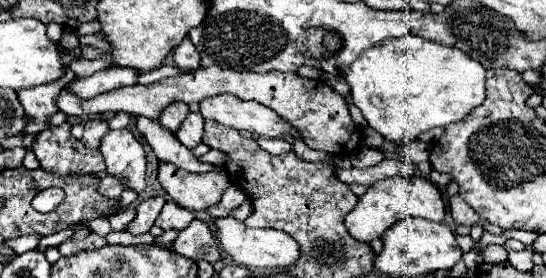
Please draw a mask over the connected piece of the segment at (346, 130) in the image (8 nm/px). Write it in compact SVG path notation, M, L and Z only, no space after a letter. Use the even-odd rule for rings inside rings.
M208 66L208 68L198 68L194 72L188 72L188 74L182 74L176 78L164 78L164 80L158 80L148 86L134 84L134 86L118 88L114 92L106 92L106 94L94 96L90 100L78 100L78 96L74 96L74 92L66 92L66 86L64 86L56 98L56 106L64 114L80 116L80 118L96 116L102 112L128 112L134 116L146 116L146 118L154 120L174 100L192 104L192 102L202 102L208 96L216 96L216 94L224 94L224 92L234 94L242 100L256 100L256 102L264 104L266 108L278 112L278 116L282 116L284 120L294 124L294 128L298 128L302 140L314 150L342 156L342 154L352 152L360 144L360 130L356 128L356 124L348 112L346 100L338 92L334 92L330 86L326 86L324 82L306 80L292 72L256 74L256 72L236 72L230 68L224 70L218 66Z

